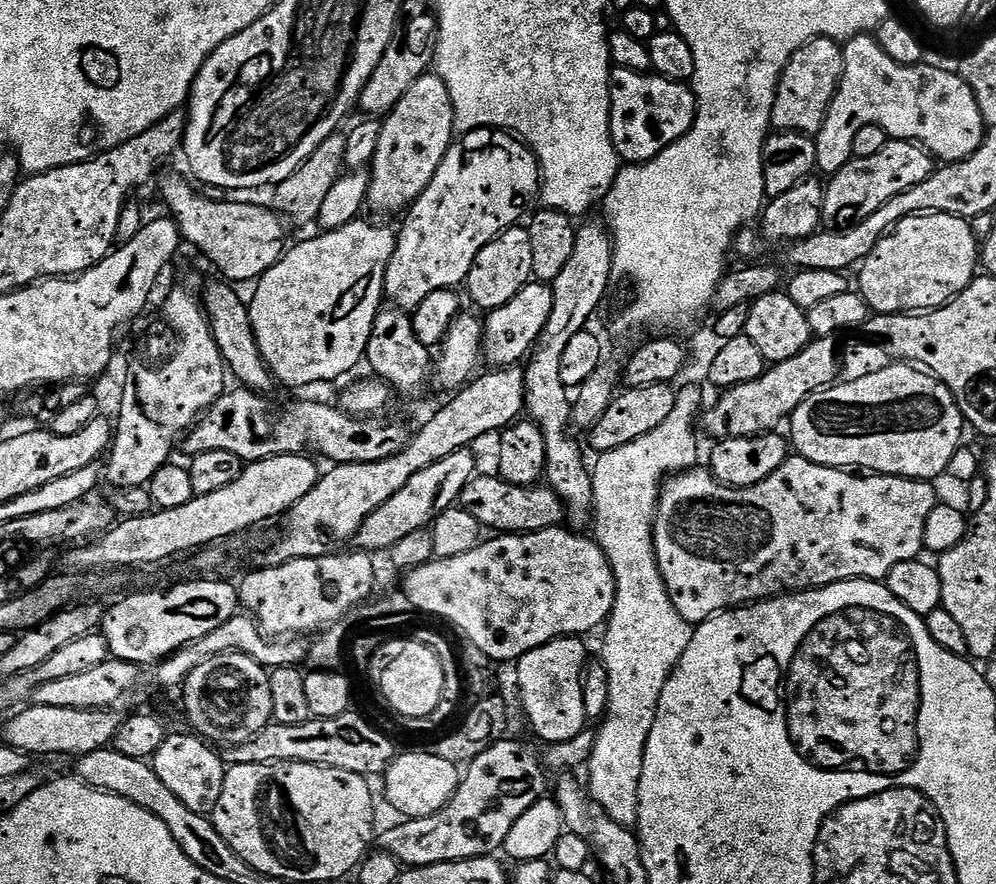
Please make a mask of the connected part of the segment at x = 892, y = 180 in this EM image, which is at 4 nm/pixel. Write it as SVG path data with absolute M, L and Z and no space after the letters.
M889 139L888 145L870 158L853 158L842 170L831 173L824 189L824 215L822 224L825 229L839 230L853 228L858 222L870 218L890 198L926 182L934 170L934 157L931 152L915 140Z

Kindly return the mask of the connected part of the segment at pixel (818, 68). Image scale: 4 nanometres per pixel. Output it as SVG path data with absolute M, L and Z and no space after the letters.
M820 36L817 40L806 42L788 59L783 74L776 87L776 97L772 107L773 129L782 132L803 132L815 137L826 122L833 98L844 73L844 49L829 36Z

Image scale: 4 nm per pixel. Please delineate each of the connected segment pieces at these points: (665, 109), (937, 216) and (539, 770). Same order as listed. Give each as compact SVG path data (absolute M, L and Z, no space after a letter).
M616 68L611 73L609 133L625 165L645 164L659 158L662 150L691 130L695 117L696 94L687 83L629 68Z
M945 212L913 214L880 237L858 271L858 291L873 313L885 316L941 308L977 275L978 241L971 223L960 216Z
M505 738L492 744L478 758L469 761L458 790L446 807L426 818L399 821L400 824L377 835L377 847L408 868L442 861L462 861L497 853L513 829L514 822L547 793L546 770L539 752L528 744L512 739Z

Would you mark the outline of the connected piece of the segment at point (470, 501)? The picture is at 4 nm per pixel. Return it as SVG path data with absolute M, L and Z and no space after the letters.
M476 474L462 490L459 507L465 508L485 529L493 528L496 534L523 534L541 532L547 528L563 525L566 520L566 505L553 488L540 484L514 486L500 479L499 475Z

